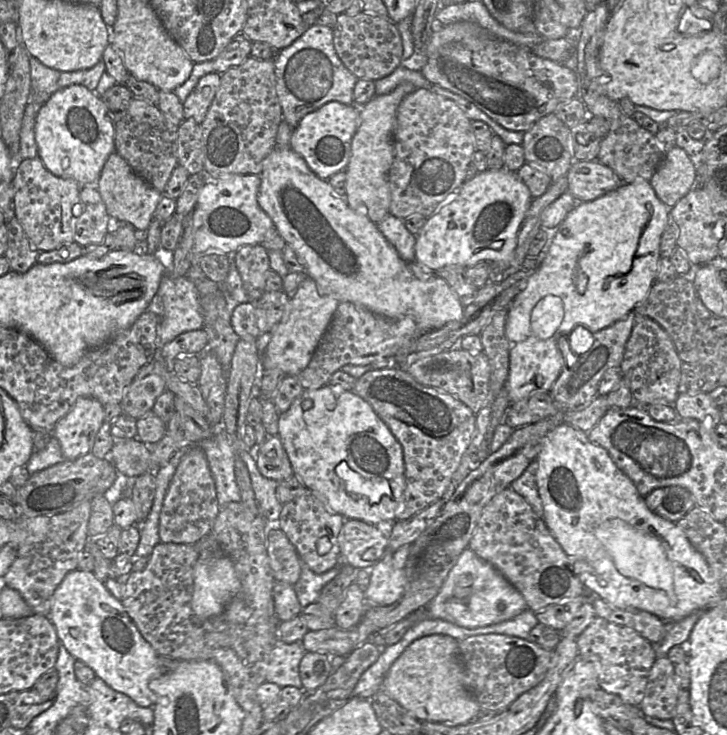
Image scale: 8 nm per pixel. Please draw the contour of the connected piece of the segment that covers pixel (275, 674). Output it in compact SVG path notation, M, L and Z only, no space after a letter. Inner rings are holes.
M278 638L270 653L265 681L281 688L294 686L303 689L299 665L306 652L301 642L285 643Z

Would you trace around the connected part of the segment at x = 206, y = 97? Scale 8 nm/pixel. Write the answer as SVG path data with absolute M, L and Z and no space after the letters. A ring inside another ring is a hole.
M211 72L202 76L183 103L184 118L193 119L196 123L201 124L220 87L220 83L219 73Z

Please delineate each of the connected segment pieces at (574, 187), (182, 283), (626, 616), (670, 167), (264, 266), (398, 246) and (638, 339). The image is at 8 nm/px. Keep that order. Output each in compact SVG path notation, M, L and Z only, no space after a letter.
M597 160L574 161L566 177L567 191L576 203L592 201L623 184L611 168Z
M166 273L160 281L158 291L152 299L149 310L158 317L158 349L174 340L177 336L186 332L202 329L204 325L198 289L187 277L173 278Z
M600 597L591 605L598 617L634 629L651 644L658 644L666 635L667 623L649 612L635 608L619 608Z
M676 146L664 154L661 163L649 181L658 199L668 208L672 208L685 196L695 182L696 159L691 159L683 149Z
M260 244L245 245L235 252L232 259L250 303L256 303L265 292L266 276L270 270L268 251Z
M389 213L376 225L402 260L405 262L415 261L416 236L406 229L402 219Z
M636 314L620 365L622 377L629 383L635 404L674 404L679 395L681 364L682 361L669 334L651 318Z

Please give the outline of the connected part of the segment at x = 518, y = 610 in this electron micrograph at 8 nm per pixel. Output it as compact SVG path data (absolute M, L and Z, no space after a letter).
M469 547L459 556L448 573L437 595L425 607L412 612L383 632L376 633L371 640L381 648L397 643L411 627L424 619L442 619L465 628L478 628L497 624L516 617L527 609L522 594L490 563L478 557Z

